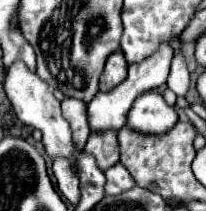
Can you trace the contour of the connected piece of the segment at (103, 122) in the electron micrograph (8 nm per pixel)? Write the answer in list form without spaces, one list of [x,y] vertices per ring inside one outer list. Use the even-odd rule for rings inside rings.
[[[163,42],[161,48],[149,56],[143,64],[133,64],[129,66],[129,76],[115,88],[111,88],[109,92],[97,92],[95,98],[89,102],[87,106],[87,120],[89,120],[89,128],[91,132],[107,132],[107,130],[119,130],[125,126],[127,122],[127,112],[131,110],[135,98],[147,90],[159,88],[163,82],[167,82],[169,76],[169,64],[173,58],[173,50],[169,46],[169,42]]]

